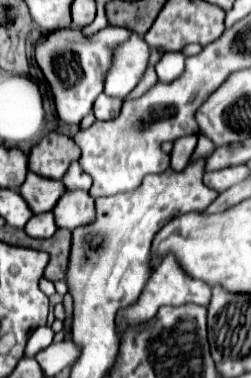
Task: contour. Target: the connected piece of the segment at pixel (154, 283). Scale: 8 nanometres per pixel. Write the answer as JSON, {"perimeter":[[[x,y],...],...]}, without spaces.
{"perimeter":[[[166,256],[166,258],[156,266],[156,270],[152,272],[152,276],[150,276],[148,284],[144,286],[144,292],[140,294],[136,306],[130,306],[130,308],[126,308],[126,310],[120,312],[120,316],[118,316],[118,328],[120,328],[120,332],[124,332],[124,328],[126,328],[128,324],[148,322],[150,318],[156,316],[158,308],[164,306],[164,304],[180,306],[180,304],[186,304],[186,302],[194,302],[194,304],[206,306],[206,304],[210,302],[210,296],[212,296],[210,286],[206,286],[204,282],[194,280],[194,278],[190,278],[188,274],[184,274],[184,270],[182,270],[180,264],[174,260],[174,256]]]}

